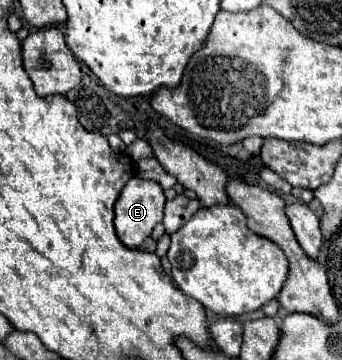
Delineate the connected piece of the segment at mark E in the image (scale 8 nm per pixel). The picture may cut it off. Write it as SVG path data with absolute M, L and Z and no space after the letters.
M131 177L115 203L117 237L127 247L139 247L163 219L165 195L157 181Z

